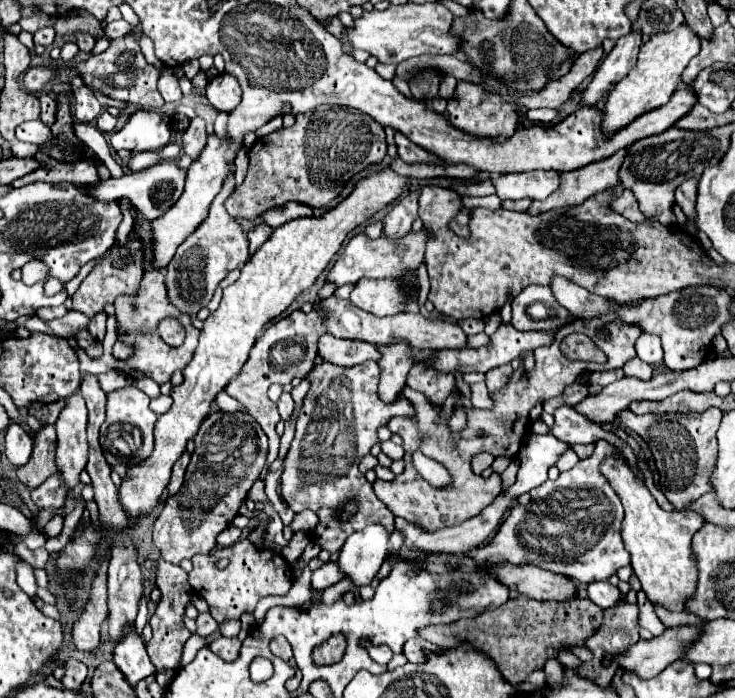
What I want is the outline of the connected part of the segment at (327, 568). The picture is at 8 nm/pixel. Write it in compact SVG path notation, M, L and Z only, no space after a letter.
M328 562L312 574L312 586L318 592L322 592L324 588L328 588L340 580L342 580L342 572L338 570L338 562Z

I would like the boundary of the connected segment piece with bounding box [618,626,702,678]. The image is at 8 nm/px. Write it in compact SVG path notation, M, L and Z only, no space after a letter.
M702 626L668 628L658 638L638 640L630 650L618 656L618 664L628 672L636 672L640 678L654 678L668 664L678 660L682 646L686 646L686 642L694 642L698 634L702 634Z

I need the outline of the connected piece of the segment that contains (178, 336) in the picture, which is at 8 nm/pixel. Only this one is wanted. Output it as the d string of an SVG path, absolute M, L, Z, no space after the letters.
M164 318L164 320L160 320L160 324L158 324L158 328L156 328L156 334L168 344L168 346L182 346L182 342L184 342L184 328L182 328L182 324L176 320L176 318Z

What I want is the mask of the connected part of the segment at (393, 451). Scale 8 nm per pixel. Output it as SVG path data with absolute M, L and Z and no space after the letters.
M392 440L382 442L382 452L384 452L386 456L390 456L392 460L400 460L400 458L404 456L404 448L402 448L402 446L398 446L398 444L394 444Z

